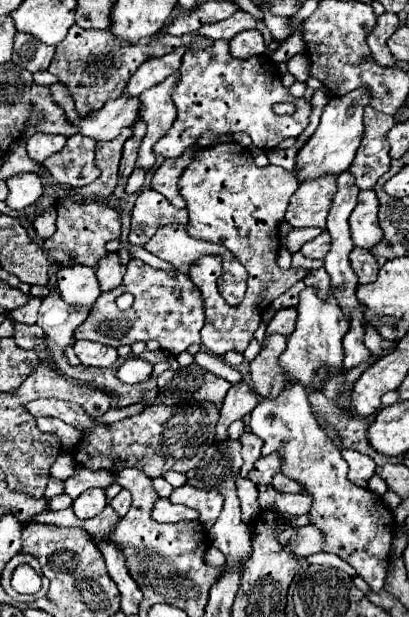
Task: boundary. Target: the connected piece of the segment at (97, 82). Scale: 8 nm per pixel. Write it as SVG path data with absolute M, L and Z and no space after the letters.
M73 25L67 33L67 37L57 45L55 57L49 65L49 73L53 73L69 91L69 95L75 101L77 113L87 115L89 111L101 109L101 105L109 99L117 99L123 93L125 83L131 79L131 75L139 69L141 63L145 63L151 57L163 57L169 51L175 51L179 47L187 49L207 49L211 47L211 39L197 35L197 33L185 33L181 37L161 33L157 39L149 39L149 43L137 43L137 47L121 47L109 31L95 31L95 29L81 29Z

